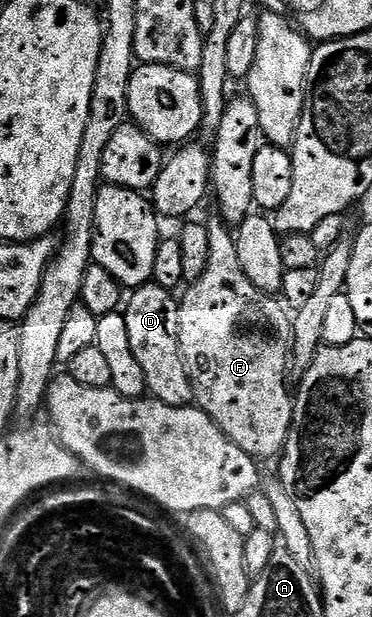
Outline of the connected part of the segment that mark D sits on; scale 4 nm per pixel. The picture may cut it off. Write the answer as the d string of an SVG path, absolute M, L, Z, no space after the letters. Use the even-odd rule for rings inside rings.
M155 284L140 285L128 294L123 312L127 319L127 335L131 338L131 351L143 367L147 378L148 392L152 400L162 401L171 407L192 406L193 384L187 375L185 360L181 358L179 343L178 298L170 290Z

